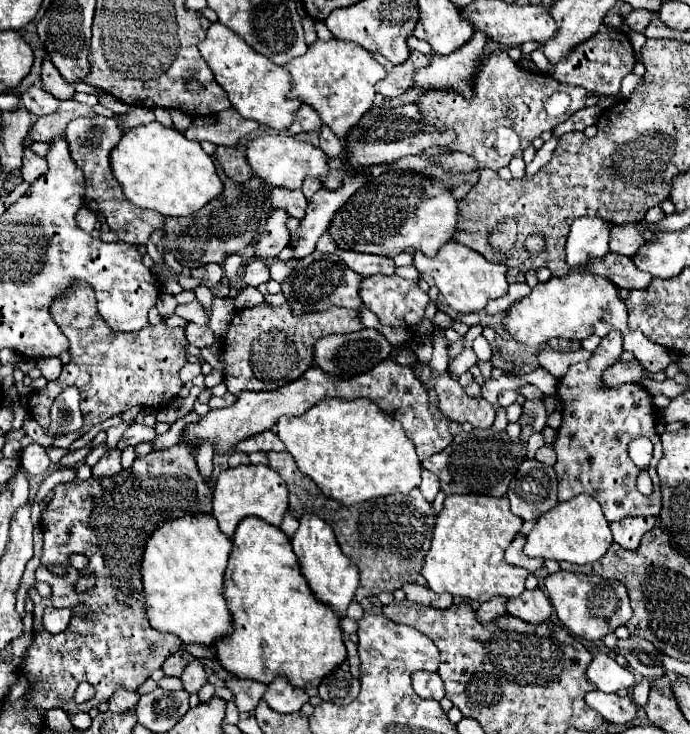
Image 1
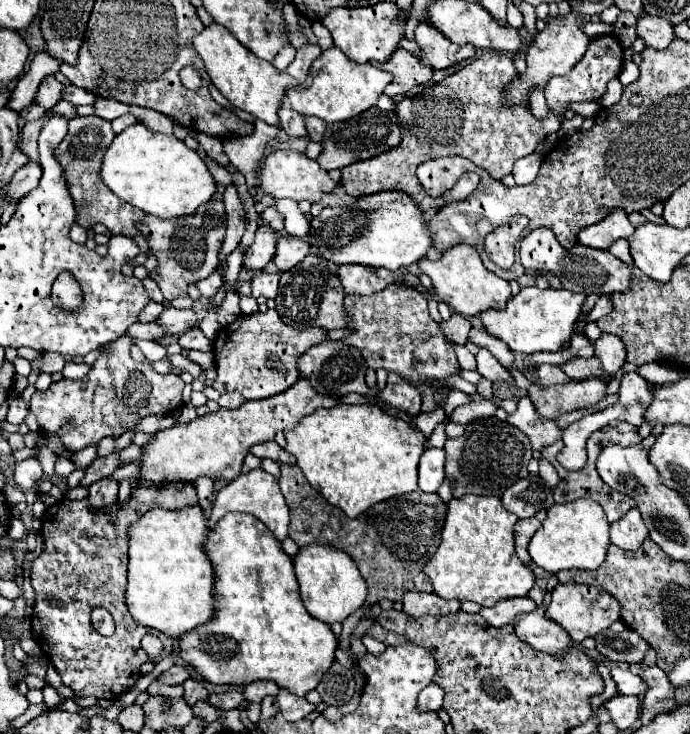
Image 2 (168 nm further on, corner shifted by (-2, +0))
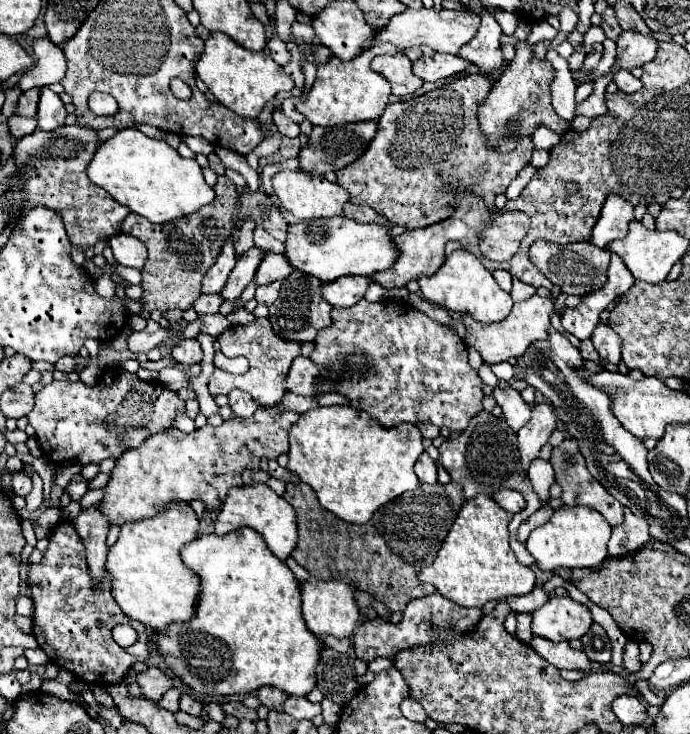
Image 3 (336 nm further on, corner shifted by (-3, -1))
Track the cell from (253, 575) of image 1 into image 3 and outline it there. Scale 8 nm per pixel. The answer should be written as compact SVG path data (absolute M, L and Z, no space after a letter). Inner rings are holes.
M240 526L224 536L198 536L182 548L182 560L202 580L196 614L190 622L172 624L154 636L158 652L166 658L174 674L198 694L226 696L254 692L260 686L276 686L288 696L308 696L316 686L316 666L326 646L306 628L300 612L300 582L292 570L270 552L262 534Z

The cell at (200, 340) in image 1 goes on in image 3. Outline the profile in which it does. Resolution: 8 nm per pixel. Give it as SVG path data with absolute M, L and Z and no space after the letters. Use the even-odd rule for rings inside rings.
M184 338L178 346L172 348L172 356L182 364L196 364L202 360L202 348L196 338Z

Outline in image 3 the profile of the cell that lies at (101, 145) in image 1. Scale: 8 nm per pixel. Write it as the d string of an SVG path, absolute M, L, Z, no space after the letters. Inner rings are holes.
M62 126L54 132L36 130L24 138L14 148L16 164L20 166L18 176L8 188L8 196L14 202L26 198L26 206L46 204L48 208L60 210L62 220L68 232L72 246L88 248L94 246L100 238L112 238L120 234L120 226L130 210L118 204L110 194L88 180L86 168L92 162L96 150L100 148L98 132L90 126Z

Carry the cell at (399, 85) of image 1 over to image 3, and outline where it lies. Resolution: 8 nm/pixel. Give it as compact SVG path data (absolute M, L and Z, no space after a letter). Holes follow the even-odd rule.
M396 54L396 56L376 56L372 60L372 68L380 74L386 76L386 80L392 84L392 94L394 96L406 96L418 90L424 80L412 74L412 62L408 60L406 54Z

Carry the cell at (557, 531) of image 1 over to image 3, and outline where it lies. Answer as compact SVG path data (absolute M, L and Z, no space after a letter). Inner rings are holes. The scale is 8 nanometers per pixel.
M562 506L526 540L528 552L534 556L536 566L544 572L558 568L594 568L606 558L606 544L610 538L610 524L590 506Z

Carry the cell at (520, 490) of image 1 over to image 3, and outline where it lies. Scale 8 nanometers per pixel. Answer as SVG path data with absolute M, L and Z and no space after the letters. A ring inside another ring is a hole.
M502 490L502 492L496 492L492 498L500 504L500 508L504 508L506 512L512 512L512 514L524 510L524 506L526 506L524 496L516 490Z

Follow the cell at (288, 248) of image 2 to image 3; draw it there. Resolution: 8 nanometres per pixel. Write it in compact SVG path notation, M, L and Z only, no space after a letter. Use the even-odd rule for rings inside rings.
M266 254L258 272L256 272L256 284L270 284L274 280L286 280L292 272L292 264L284 254Z

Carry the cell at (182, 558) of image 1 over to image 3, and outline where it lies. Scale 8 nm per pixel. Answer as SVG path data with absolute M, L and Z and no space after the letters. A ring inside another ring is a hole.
M176 502L174 506L168 506L168 510L158 512L154 518L136 520L122 526L118 542L108 550L106 570L112 576L112 596L130 620L138 620L146 628L152 628L156 632L162 632L162 628L166 630L174 622L192 620L200 594L200 578L182 562L180 550L184 544L196 538L198 538L198 518L188 502Z

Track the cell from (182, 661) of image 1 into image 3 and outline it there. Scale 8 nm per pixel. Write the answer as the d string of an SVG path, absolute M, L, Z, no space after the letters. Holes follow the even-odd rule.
M148 668L144 672L138 674L138 680L136 680L144 692L144 698L150 698L150 700L160 700L164 696L166 690L170 690L174 686L174 680L168 678L162 670L158 668Z

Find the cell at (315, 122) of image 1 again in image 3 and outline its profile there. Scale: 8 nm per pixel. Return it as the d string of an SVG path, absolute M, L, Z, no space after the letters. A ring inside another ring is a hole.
M274 112L272 120L278 126L282 136L288 136L288 138L298 138L300 136L300 126L296 122L292 122L284 112Z

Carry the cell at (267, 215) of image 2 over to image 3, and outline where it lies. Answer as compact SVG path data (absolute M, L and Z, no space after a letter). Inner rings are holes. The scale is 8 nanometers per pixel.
M256 226L254 230L254 246L262 248L264 252L282 252L284 250L284 242L278 242L268 230L264 230L262 226Z

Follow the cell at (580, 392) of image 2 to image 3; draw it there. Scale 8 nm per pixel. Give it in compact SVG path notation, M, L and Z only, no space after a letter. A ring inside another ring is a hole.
M540 402L532 408L532 418L518 430L518 448L522 454L522 464L528 468L530 460L538 458L540 448L548 442L550 434L556 430L558 412L552 404Z

